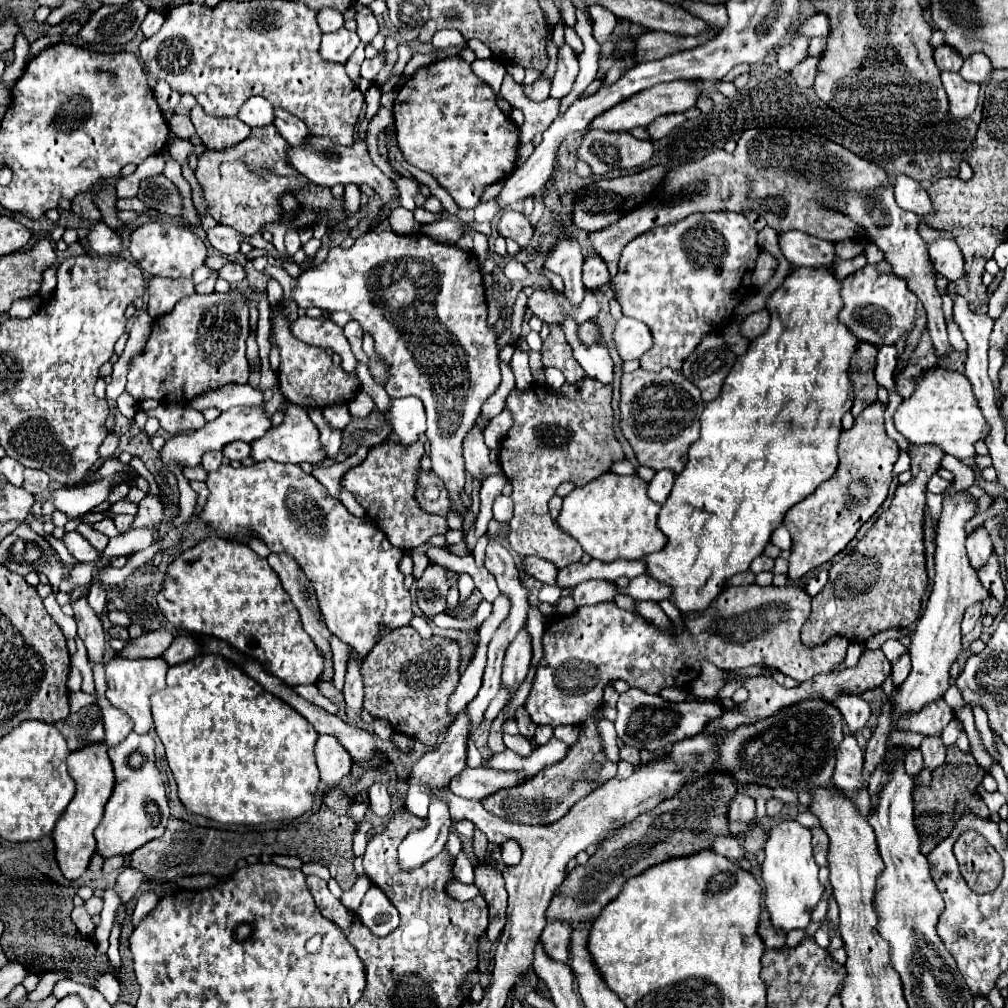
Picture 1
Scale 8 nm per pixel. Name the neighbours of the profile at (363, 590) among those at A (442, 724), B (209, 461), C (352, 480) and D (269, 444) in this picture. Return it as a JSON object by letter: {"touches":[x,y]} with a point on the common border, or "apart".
{"A":{"touches":[369,654]},"B":{"touches":[215,470]},"C":{"touches":[385,535]},"D":{"touches":[278,461]}}

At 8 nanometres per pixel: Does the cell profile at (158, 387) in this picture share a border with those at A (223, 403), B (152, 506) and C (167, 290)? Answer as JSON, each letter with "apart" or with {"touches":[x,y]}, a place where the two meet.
{"A":{"touches":[217,388]},"B":"apart","C":{"touches":[174,305]}}

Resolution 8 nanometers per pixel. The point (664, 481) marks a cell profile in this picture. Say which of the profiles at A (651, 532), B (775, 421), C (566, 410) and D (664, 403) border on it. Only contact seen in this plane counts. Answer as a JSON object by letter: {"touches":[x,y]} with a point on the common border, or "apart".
{"A":{"touches":[650,497]},"B":{"touches":[670,491]},"C":"apart","D":{"touches":[666,469]}}

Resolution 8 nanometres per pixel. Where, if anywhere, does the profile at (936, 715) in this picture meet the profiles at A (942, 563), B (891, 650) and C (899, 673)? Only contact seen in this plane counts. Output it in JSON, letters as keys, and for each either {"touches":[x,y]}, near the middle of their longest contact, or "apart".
{"A":{"touches":[920,709]},"B":"apart","C":"apart"}

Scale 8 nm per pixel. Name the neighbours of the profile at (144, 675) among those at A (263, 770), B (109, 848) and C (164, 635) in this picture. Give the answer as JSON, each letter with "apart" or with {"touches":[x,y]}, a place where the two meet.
{"A":{"touches":[151,696]},"B":{"touches":[140,733]},"C":{"touches":[137,658]}}

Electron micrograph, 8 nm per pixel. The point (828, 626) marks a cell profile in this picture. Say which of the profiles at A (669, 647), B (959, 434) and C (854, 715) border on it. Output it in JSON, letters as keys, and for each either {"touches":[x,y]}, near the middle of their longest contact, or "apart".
{"A":{"touches":[825,640]},"B":{"touches":[932,444]},"C":"apart"}

